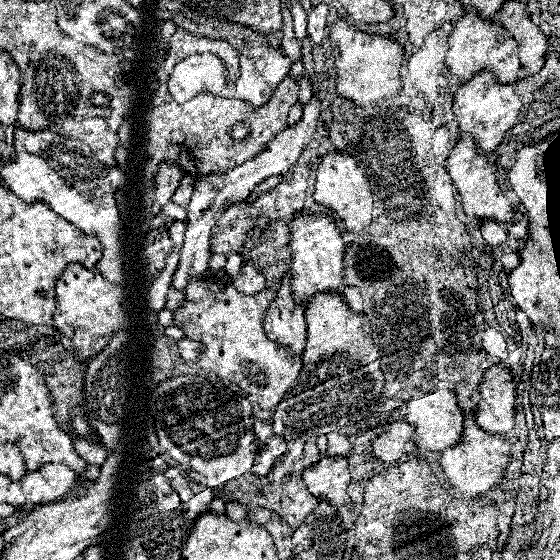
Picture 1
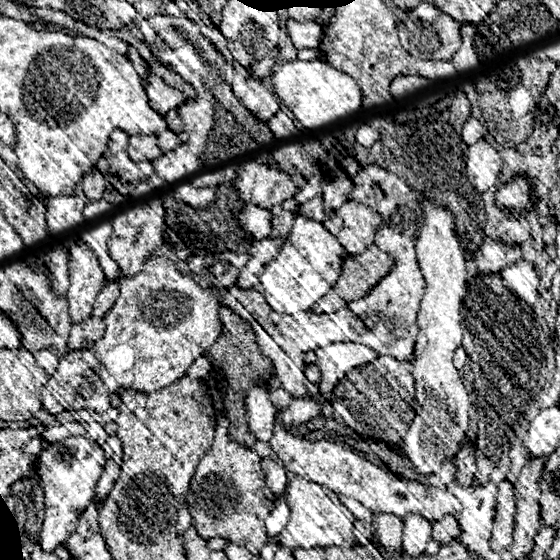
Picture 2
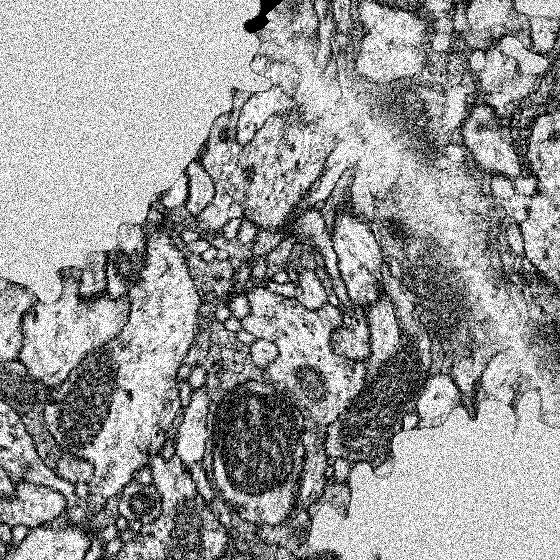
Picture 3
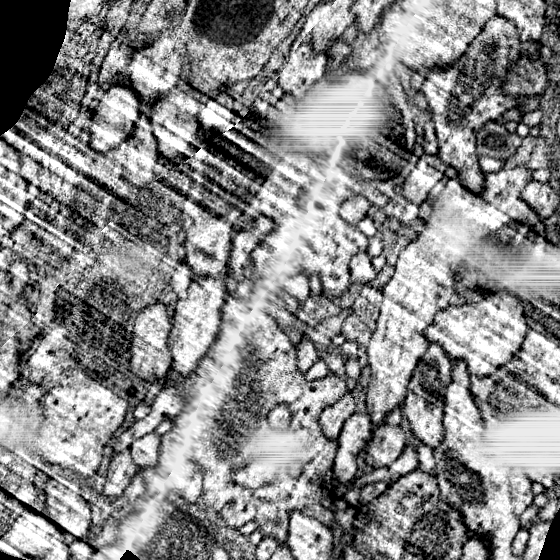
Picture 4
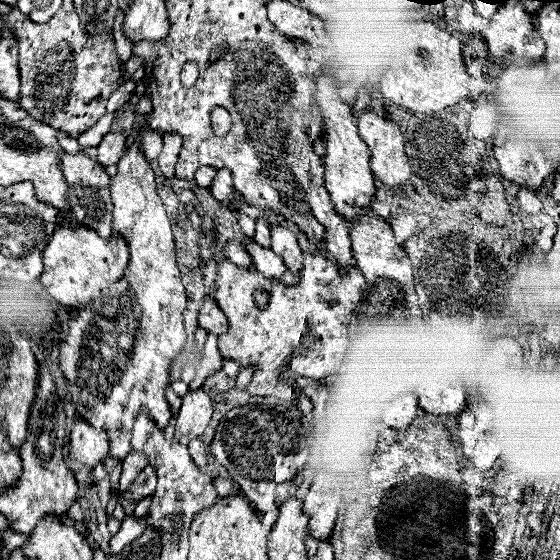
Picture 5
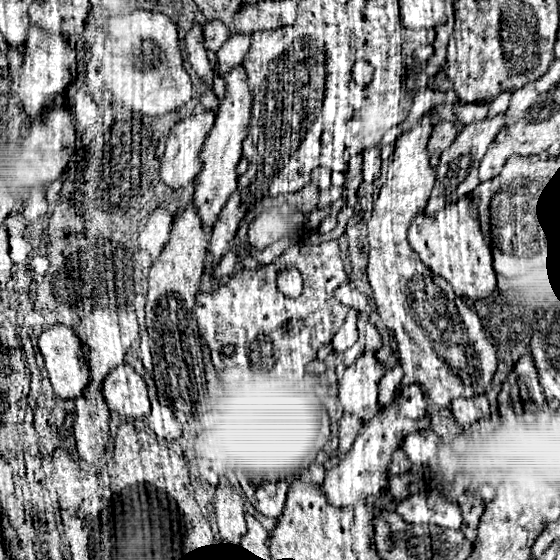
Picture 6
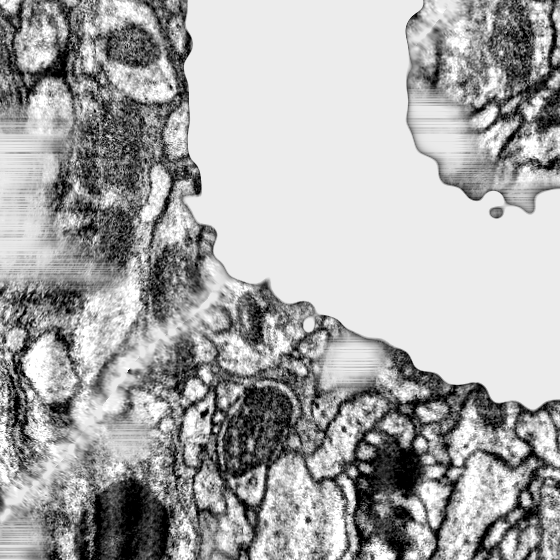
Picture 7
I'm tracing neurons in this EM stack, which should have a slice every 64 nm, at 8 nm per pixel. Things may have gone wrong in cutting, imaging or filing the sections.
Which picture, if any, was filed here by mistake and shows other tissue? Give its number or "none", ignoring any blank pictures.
2

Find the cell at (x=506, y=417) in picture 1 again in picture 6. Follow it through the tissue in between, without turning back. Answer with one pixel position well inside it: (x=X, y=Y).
(x=66, y=365)

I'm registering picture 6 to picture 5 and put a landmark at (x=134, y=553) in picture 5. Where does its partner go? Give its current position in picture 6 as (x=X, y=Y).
(x=422, y=537)

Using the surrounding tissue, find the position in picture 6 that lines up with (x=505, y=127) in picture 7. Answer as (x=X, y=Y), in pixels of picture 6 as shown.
(x=501, y=113)

